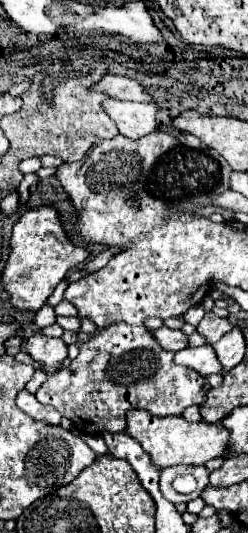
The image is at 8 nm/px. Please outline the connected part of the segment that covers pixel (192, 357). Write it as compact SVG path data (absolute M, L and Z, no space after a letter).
M210 344L208 346L200 346L200 348L184 348L184 350L174 354L174 362L190 366L202 376L222 374L224 372L224 368L218 362L216 352L214 352L214 348Z

